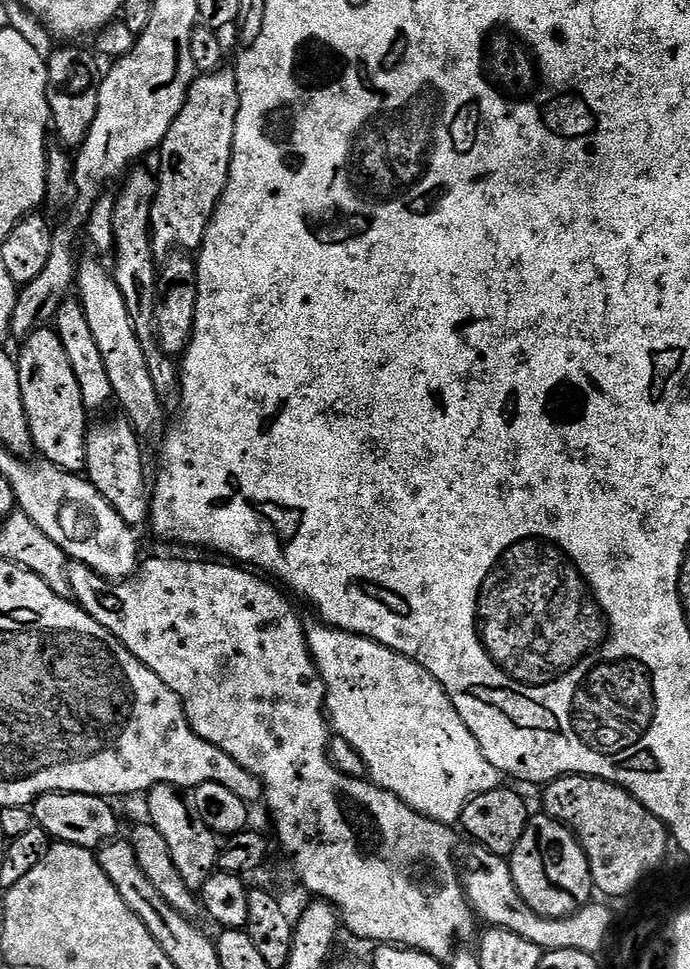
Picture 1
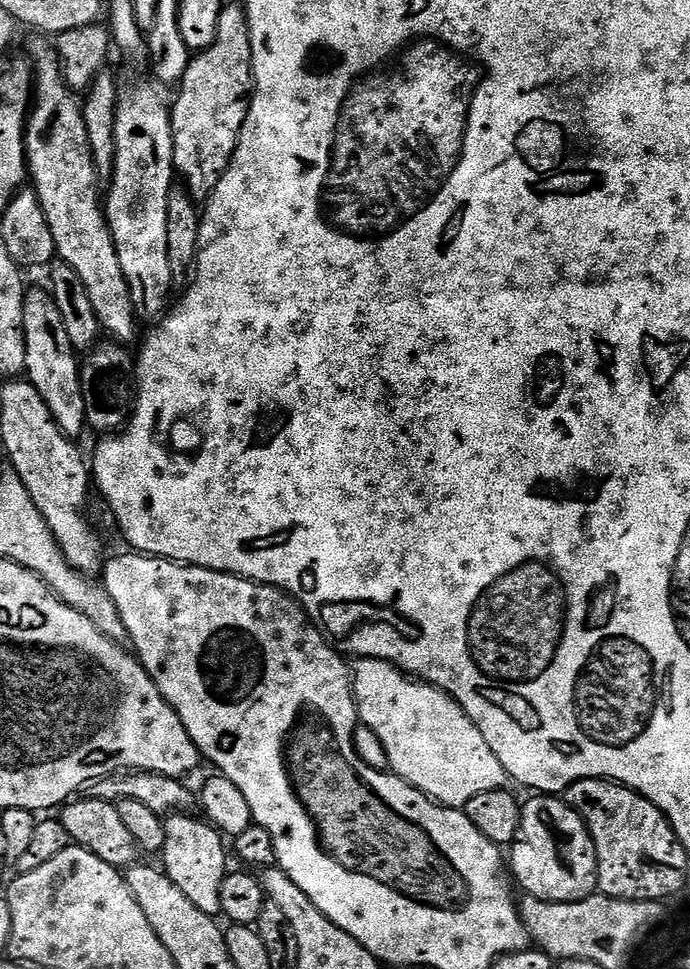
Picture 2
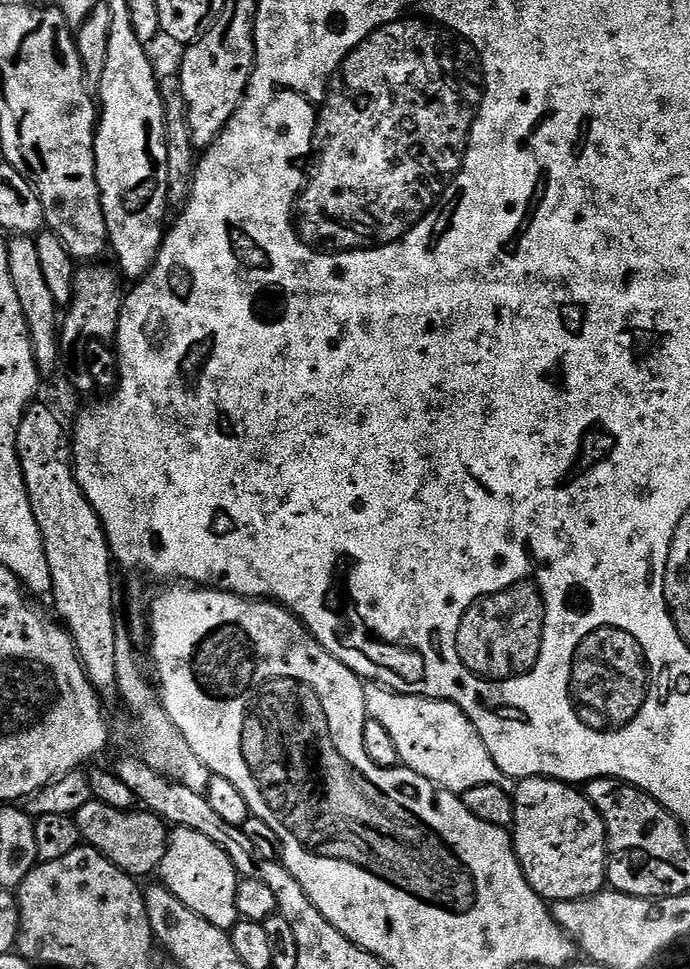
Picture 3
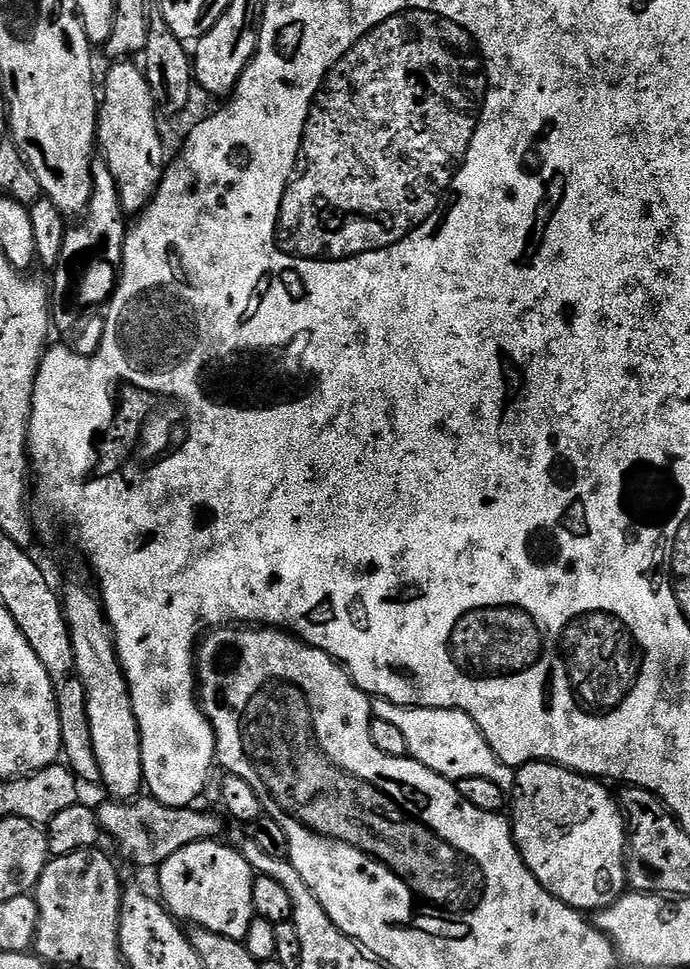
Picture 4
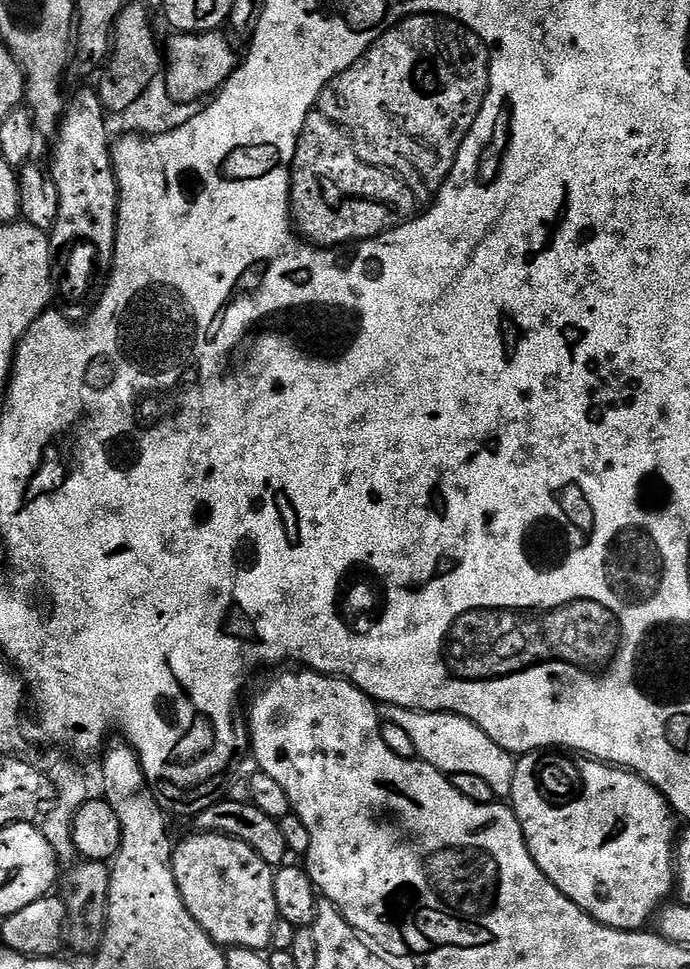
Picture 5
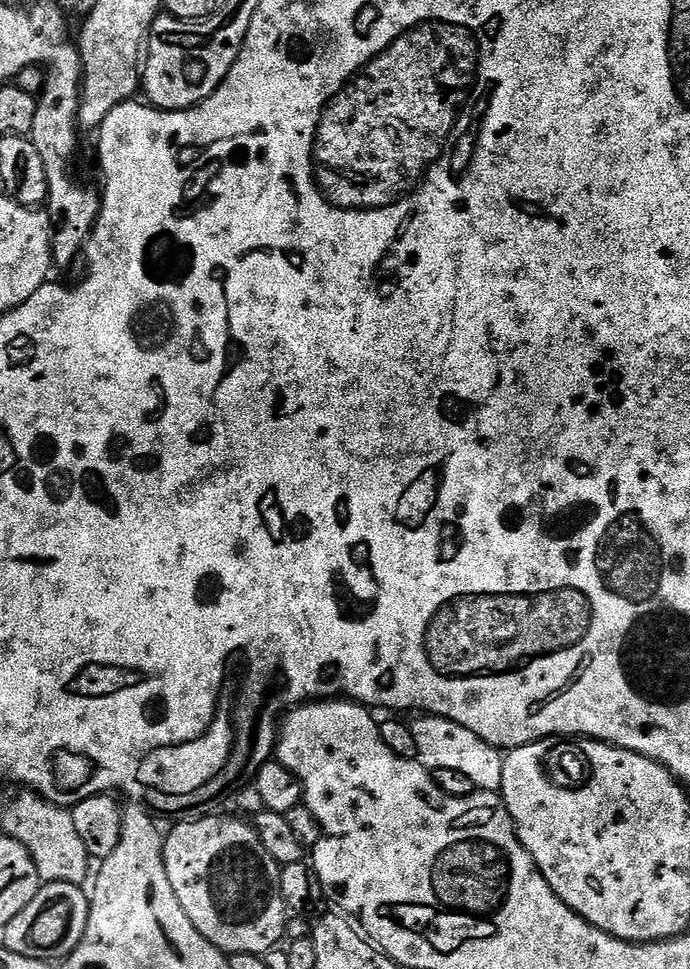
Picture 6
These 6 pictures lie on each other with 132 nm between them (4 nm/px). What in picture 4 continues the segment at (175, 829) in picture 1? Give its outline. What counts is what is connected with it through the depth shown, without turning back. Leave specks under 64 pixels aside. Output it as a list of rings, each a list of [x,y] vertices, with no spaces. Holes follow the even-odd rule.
[[[216,838],[199,840],[190,846],[182,846],[178,854],[170,854],[170,858],[166,858],[166,862],[158,869],[158,875],[160,875],[158,896],[164,907],[176,917],[177,921],[188,926],[205,928],[231,940],[244,942],[252,920],[257,917],[254,910],[254,882],[257,875],[252,871],[250,862],[242,858],[239,848],[235,846],[227,848],[226,845],[219,844],[220,842]]]

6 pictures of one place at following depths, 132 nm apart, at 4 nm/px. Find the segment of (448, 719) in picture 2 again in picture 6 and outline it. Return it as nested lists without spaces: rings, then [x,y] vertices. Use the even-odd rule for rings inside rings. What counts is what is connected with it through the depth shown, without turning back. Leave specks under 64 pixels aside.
[[[427,714],[411,721],[414,734],[416,759],[429,770],[458,770],[458,774],[466,774],[470,778],[473,789],[482,792],[499,793],[502,786],[502,766],[504,756],[501,749],[490,746],[478,734],[466,730],[466,726],[458,726],[458,722],[450,722],[441,716]]]

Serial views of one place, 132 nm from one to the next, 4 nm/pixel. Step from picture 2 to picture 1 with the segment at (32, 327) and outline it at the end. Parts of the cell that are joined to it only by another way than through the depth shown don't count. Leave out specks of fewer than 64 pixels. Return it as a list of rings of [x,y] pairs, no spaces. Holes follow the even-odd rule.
[[[52,326],[35,328],[23,344],[20,356],[18,352],[20,385],[35,449],[40,450],[39,455],[43,459],[63,472],[83,473],[90,413],[84,405],[82,390],[78,386],[78,378],[74,376],[74,366],[70,364],[66,346],[62,346],[62,338]]]

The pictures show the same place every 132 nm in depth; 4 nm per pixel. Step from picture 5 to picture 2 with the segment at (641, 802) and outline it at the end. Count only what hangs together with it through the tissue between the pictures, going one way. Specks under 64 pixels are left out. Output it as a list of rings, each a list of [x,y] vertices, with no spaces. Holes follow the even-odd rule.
[[[532,794],[529,800],[523,801],[520,809],[520,821],[518,822],[518,834],[513,838],[510,851],[512,851],[512,860],[510,856],[510,872],[516,875],[518,883],[524,887],[523,891],[529,896],[537,896],[539,900],[547,900],[549,904],[572,904],[575,900],[584,900],[586,897],[593,895],[597,891],[596,887],[596,851],[594,842],[588,833],[588,827],[584,825],[584,817],[580,815],[577,809],[565,804],[563,799],[557,798],[552,794]]]

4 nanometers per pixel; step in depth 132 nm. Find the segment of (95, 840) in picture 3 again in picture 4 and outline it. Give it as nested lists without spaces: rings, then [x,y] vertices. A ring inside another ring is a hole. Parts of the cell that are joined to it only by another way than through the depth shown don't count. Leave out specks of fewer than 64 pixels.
[[[151,798],[107,803],[98,808],[101,829],[116,839],[116,844],[126,859],[152,870],[159,869],[166,858],[170,858],[170,854],[178,854],[182,846],[219,837],[219,832],[224,828],[223,822],[214,813],[199,812],[199,807],[196,806],[171,808],[164,801]]]

